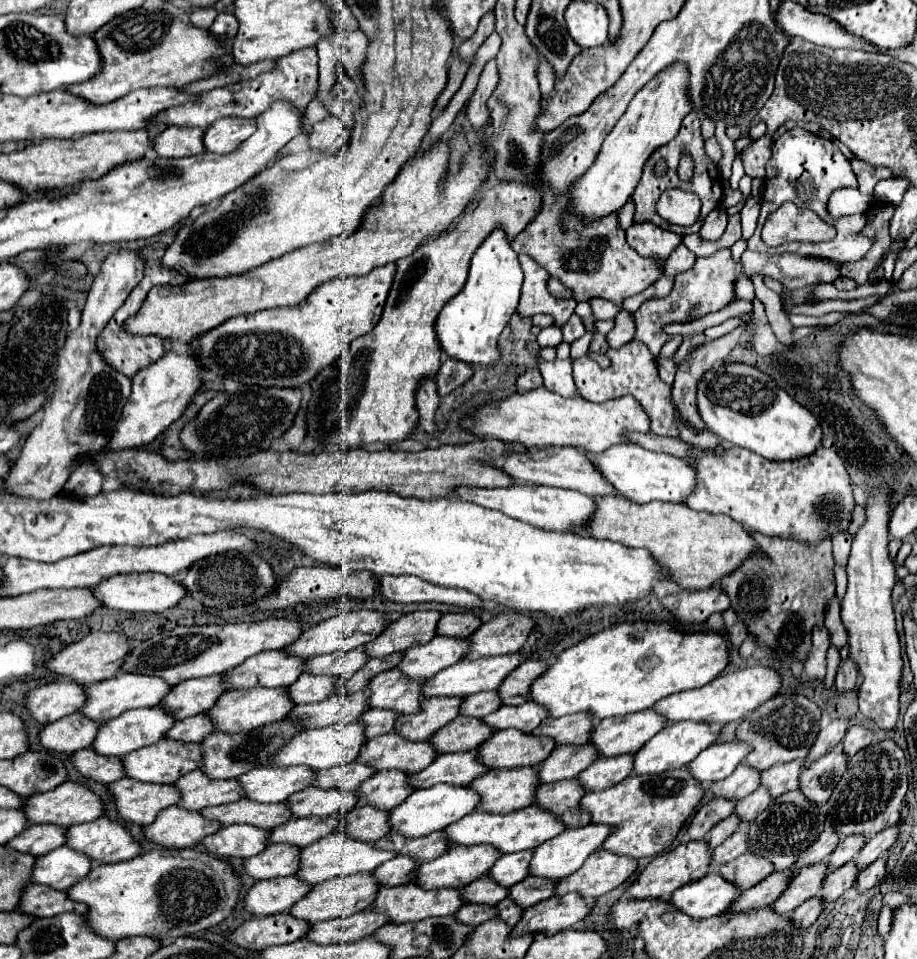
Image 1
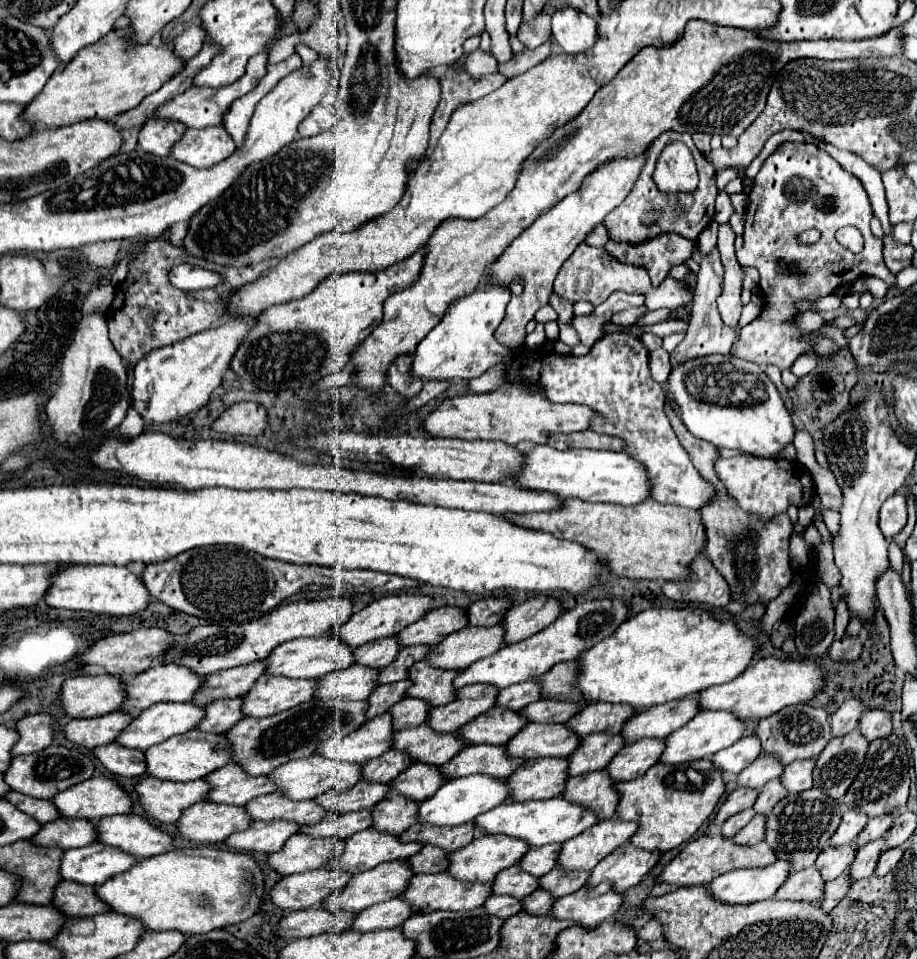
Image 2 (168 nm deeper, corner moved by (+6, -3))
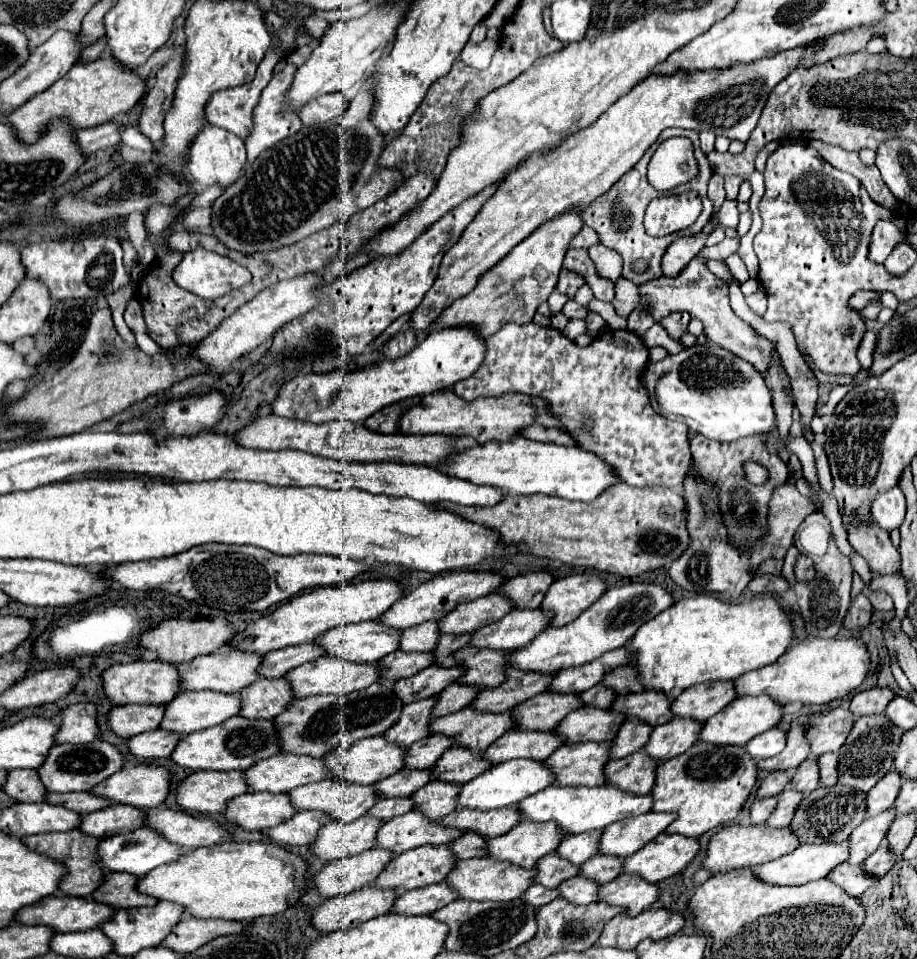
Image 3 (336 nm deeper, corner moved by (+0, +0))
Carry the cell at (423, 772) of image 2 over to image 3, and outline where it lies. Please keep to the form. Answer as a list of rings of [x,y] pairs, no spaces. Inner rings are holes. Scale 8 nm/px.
[[[450,746],[432,766],[432,778],[462,786],[488,768],[490,764],[482,760],[480,754],[472,754],[462,746]]]

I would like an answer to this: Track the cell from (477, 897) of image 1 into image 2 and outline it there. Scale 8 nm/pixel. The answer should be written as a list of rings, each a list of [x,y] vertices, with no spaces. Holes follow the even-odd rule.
[[[516,865],[500,871],[500,875],[494,879],[494,895],[514,895],[518,899],[524,899],[526,895],[532,895],[538,887],[540,877],[534,877],[518,869]]]

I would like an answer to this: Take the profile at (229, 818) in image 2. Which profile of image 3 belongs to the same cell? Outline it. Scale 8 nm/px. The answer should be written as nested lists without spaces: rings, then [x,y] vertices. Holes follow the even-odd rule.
[[[246,792],[226,804],[224,820],[242,830],[268,830],[288,820],[296,810],[286,794]]]

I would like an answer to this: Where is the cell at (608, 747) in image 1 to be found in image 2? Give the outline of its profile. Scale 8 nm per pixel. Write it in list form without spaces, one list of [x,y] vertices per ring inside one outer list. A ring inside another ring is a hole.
[[[696,697],[662,703],[662,707],[650,707],[636,713],[622,729],[622,735],[626,743],[634,743],[640,737],[666,737],[684,727],[698,711],[700,705]]]

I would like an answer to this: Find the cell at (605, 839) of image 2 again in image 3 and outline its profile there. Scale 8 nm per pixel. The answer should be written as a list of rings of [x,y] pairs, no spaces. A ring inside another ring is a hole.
[[[648,812],[636,818],[628,818],[616,824],[610,824],[602,830],[600,836],[600,854],[604,856],[632,856],[646,842],[654,840],[664,828],[676,818],[676,814],[656,814]]]

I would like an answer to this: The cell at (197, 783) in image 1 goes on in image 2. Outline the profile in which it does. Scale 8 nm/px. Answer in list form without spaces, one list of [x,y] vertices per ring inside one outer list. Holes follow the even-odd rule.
[[[230,763],[230,767],[222,767],[206,777],[212,785],[208,801],[228,803],[228,805],[246,805],[258,795],[274,793],[278,787],[268,775],[252,777],[240,765]]]

